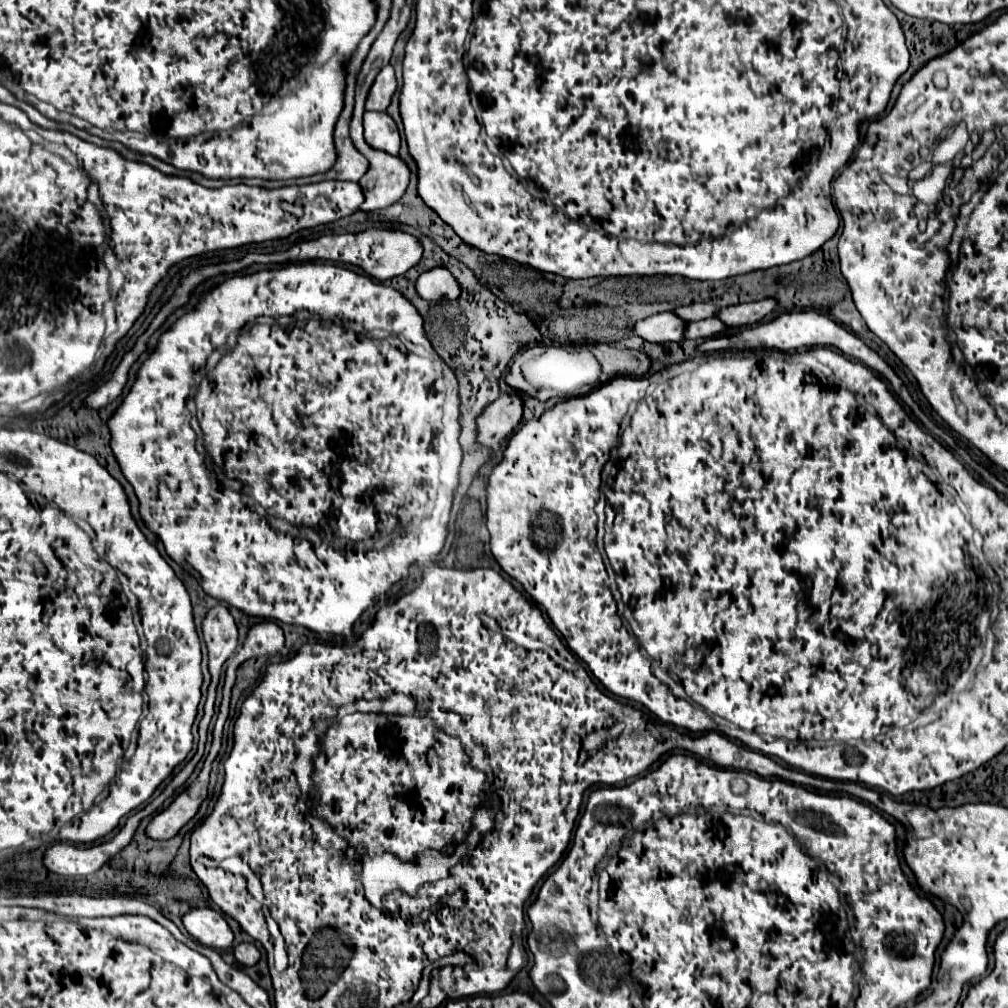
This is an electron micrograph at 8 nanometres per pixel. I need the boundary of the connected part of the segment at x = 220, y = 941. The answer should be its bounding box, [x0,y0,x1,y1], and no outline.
[181,908,233,948]

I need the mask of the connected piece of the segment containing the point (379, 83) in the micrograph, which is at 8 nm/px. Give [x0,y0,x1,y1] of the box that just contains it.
[365,66,397,112]

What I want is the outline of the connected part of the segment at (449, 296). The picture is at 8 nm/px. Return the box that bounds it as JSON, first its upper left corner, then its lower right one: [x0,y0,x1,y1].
[415,268,459,302]

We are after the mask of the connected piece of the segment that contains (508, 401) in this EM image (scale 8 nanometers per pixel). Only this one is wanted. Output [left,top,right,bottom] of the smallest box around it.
[477,394,521,448]

